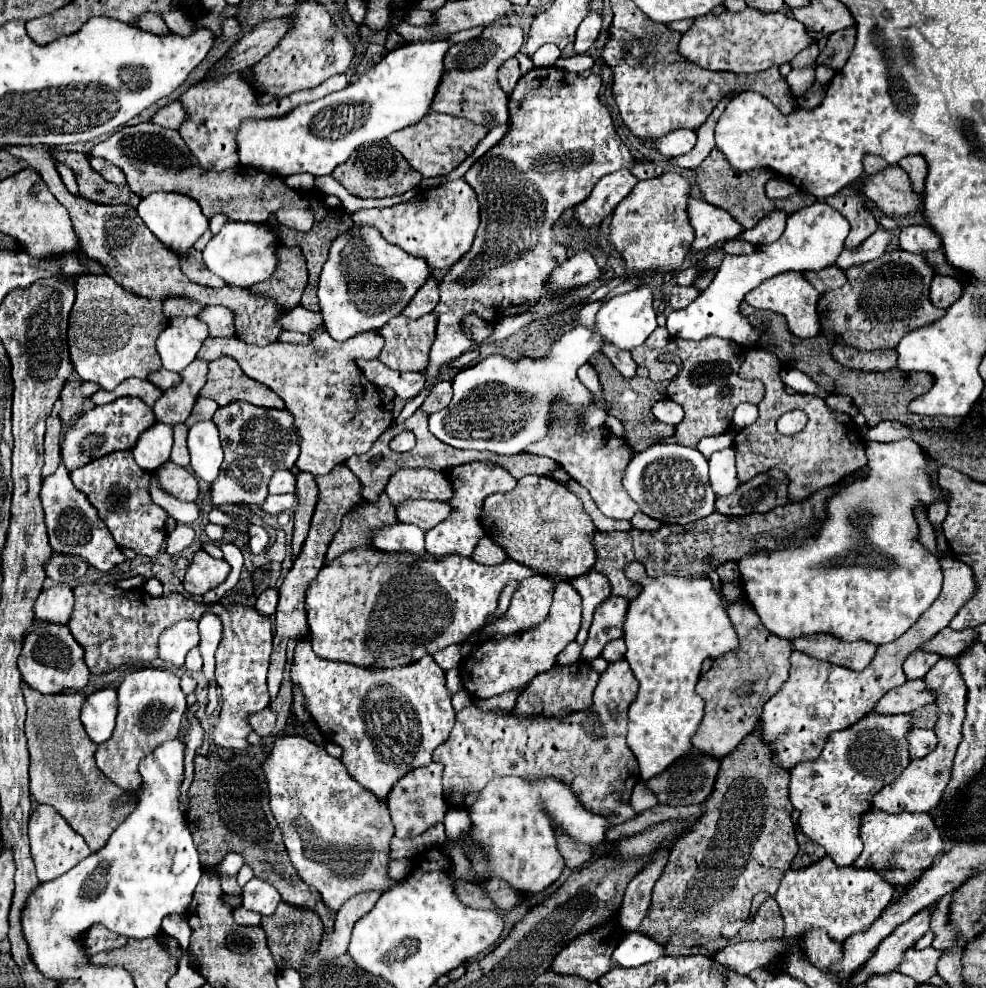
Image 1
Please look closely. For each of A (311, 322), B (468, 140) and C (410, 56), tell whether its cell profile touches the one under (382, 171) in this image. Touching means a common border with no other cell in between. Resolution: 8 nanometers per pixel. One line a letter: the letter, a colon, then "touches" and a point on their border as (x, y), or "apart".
A: apart
B: touches (404, 158)
C: touches (357, 148)

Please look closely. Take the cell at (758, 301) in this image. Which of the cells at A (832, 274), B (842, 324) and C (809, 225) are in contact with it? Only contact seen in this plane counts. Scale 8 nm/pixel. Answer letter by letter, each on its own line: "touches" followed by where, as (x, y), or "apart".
A: touches (811, 284)
B: touches (817, 314)
C: touches (771, 277)

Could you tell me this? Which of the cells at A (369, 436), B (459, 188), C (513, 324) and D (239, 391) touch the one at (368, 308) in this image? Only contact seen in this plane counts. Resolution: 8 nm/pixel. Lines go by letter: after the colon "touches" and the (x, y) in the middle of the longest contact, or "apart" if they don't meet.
A: touches (347, 339)
B: touches (395, 244)
C: apart
D: apart

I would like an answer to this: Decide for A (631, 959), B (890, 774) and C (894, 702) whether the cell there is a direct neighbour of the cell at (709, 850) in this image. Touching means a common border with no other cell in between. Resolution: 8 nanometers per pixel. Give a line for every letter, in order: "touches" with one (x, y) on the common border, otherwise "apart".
A: touches (656, 940)
B: touches (788, 791)
C: apart

